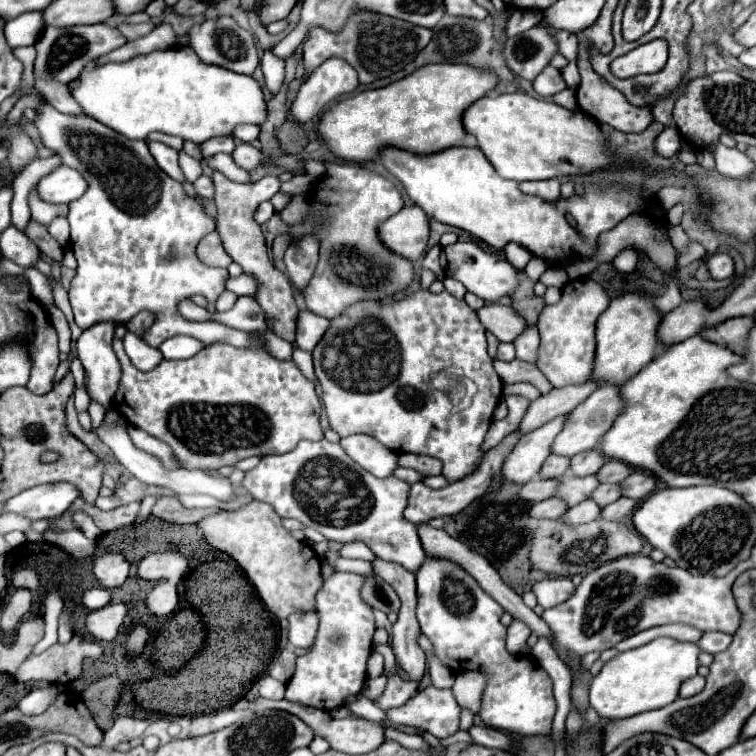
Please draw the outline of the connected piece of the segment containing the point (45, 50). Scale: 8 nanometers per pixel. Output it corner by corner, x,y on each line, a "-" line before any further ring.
105,24
71,26
71,28
53,28
51,26
51,28
45,28
41,38
35,42
37,58
35,58
33,72
35,72
35,76
41,76
45,80
57,80
61,84
69,84
71,80
75,80
81,74
85,64
123,46
125,42
127,42
127,38
117,28
111,28

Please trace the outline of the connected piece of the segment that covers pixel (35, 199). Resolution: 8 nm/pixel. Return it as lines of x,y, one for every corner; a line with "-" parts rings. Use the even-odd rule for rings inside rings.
31,188
29,192
29,208
31,218
43,226
49,226
57,216
69,214
69,204
49,204
37,196
37,188

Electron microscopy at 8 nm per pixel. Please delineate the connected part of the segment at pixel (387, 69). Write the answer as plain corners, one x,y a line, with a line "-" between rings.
351,12
341,32
325,32
325,28
309,30
307,42
303,46
305,76
309,76
327,58
343,58
357,70
361,84
371,84
379,78
399,72
409,62
413,62
413,58
429,44
431,36
433,34
427,28
409,24
405,20
393,20
391,16
381,16
379,12

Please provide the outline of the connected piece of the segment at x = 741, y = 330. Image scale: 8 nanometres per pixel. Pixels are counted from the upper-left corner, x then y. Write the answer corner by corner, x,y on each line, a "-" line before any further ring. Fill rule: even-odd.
739,316
739,318
729,318
719,322
713,328
703,328
699,334
701,338
719,344
719,346
729,346
731,352
743,356
745,354
745,342
747,342
747,332
753,326
753,316

